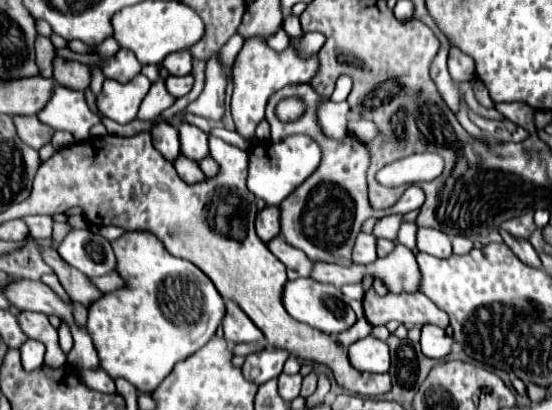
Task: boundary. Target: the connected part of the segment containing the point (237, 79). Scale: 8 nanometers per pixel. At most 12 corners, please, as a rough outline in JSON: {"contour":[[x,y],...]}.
{"contour":[[261,36],[237,54],[231,114],[253,132],[273,92],[309,84],[319,58],[289,44],[275,52]]}

